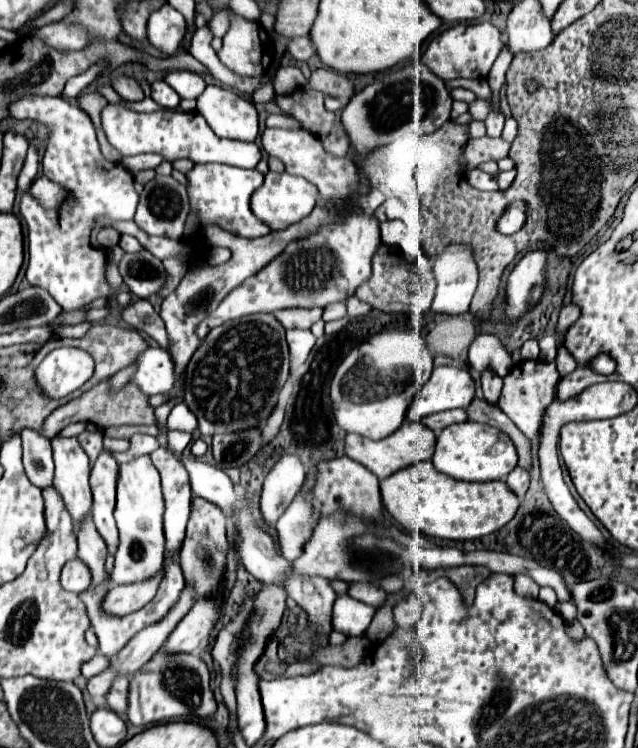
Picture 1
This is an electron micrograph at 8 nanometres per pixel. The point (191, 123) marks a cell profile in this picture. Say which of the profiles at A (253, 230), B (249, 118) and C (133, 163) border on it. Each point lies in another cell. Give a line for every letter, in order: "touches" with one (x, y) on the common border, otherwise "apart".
A: touches (226, 164)
B: touches (218, 135)
C: touches (144, 153)

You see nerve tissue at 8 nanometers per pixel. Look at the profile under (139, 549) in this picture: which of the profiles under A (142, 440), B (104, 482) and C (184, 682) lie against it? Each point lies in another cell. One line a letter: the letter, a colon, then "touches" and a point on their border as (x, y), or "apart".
A: touches (134, 458)
B: touches (115, 509)
C: apart

